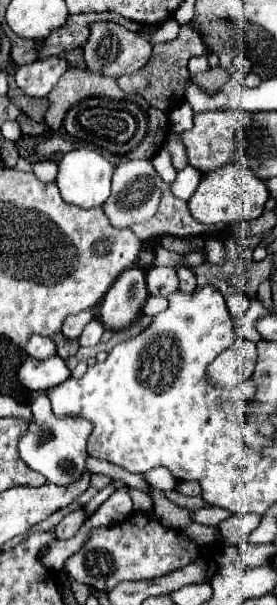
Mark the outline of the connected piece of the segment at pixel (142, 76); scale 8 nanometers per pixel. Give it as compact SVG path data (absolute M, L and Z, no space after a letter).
M181 26L179 36L175 40L169 40L165 44L157 44L153 48L153 56L149 60L149 64L145 64L145 68L133 72L133 74L125 74L119 78L119 88L127 94L135 94L139 92L151 106L159 108L159 110L171 110L177 104L183 102L183 88L187 82L187 62L193 56L205 54L207 48L201 40L201 36L193 30L189 30L187 26Z

